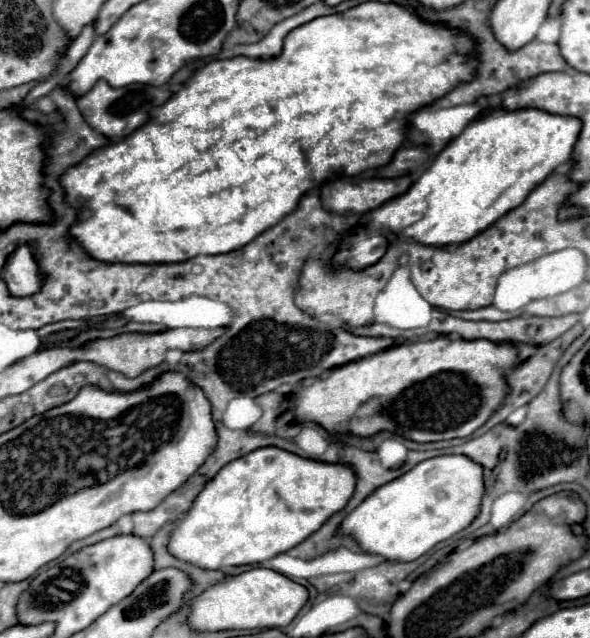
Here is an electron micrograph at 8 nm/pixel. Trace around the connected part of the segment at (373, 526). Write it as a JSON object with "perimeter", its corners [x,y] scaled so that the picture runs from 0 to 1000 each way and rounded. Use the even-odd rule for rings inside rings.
{"perimeter":[[[744,713],[714,723],[697,738],[646,760],[629,773],[605,798],[598,798],[578,820],[578,835],[598,839],[615,864],[649,870],[659,879],[700,879],[734,861],[741,851],[768,842],[771,835],[795,826],[815,801],[815,782],[822,776],[819,732],[788,713]]]}

